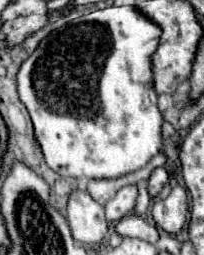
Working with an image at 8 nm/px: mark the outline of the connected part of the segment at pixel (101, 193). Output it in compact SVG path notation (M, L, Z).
M145 167L141 171L135 171L135 173L129 173L129 175L123 175L123 177L117 177L117 179L91 179L87 181L87 193L101 205L105 205L109 199L113 199L113 195L129 185L129 183L137 183L145 177L149 177L151 173L151 167Z

